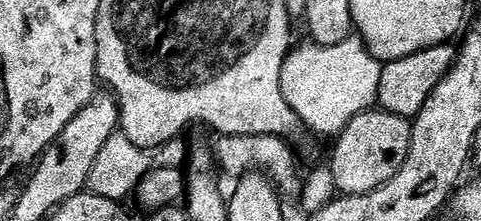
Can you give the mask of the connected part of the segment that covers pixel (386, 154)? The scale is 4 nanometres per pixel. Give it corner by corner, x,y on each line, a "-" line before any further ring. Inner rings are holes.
372,108
354,115
351,122
334,139
335,151
329,158
336,191
340,195
368,194
381,184
393,180
409,156
411,122
396,114
388,114
382,108

